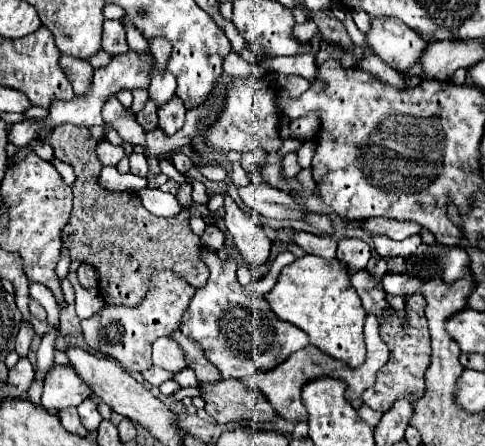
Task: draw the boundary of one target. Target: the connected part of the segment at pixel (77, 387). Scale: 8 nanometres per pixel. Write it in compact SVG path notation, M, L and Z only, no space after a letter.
M53 365L45 377L45 391L41 405L49 411L77 407L83 399L91 397L91 389L75 373L71 365Z

